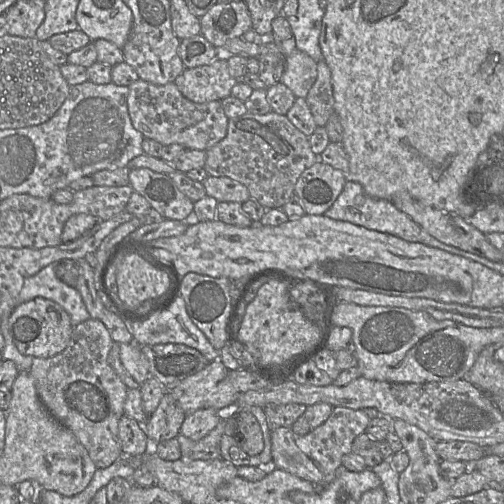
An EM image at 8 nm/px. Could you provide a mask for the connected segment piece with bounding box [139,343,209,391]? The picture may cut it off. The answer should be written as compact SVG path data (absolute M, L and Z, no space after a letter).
M168 343L139 347L149 363L151 377L161 382L166 391L198 373L209 363L198 350L184 344Z

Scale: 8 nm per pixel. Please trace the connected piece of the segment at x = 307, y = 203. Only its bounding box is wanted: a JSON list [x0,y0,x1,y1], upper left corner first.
[294,160,346,215]

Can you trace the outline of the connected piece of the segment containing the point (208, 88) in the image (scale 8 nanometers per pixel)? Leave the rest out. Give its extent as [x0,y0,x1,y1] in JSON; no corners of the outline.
[174,54,238,103]

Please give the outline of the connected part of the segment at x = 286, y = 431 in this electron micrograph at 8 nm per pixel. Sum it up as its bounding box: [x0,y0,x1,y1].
[271,407,369,491]

